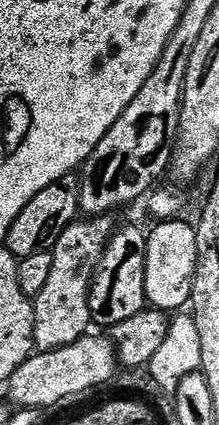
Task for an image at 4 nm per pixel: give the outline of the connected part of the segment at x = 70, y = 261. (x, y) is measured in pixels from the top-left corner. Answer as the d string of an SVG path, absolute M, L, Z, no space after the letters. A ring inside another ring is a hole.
M91 216L77 218L69 224L51 249L51 273L40 294L34 297L35 314L34 347L40 352L61 349L71 342L80 340L88 333L92 320L90 318L89 292L97 267L101 264L103 254L115 231L114 217Z

